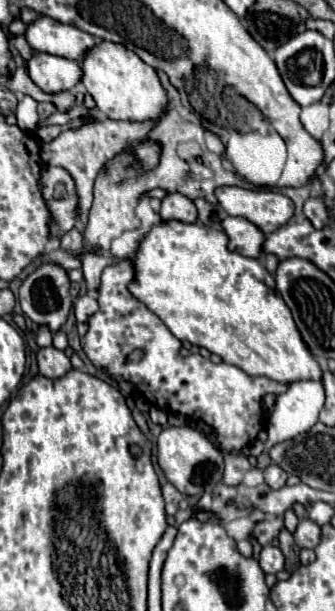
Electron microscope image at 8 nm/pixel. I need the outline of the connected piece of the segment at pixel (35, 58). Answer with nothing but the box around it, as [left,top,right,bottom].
[27,52,81,94]

